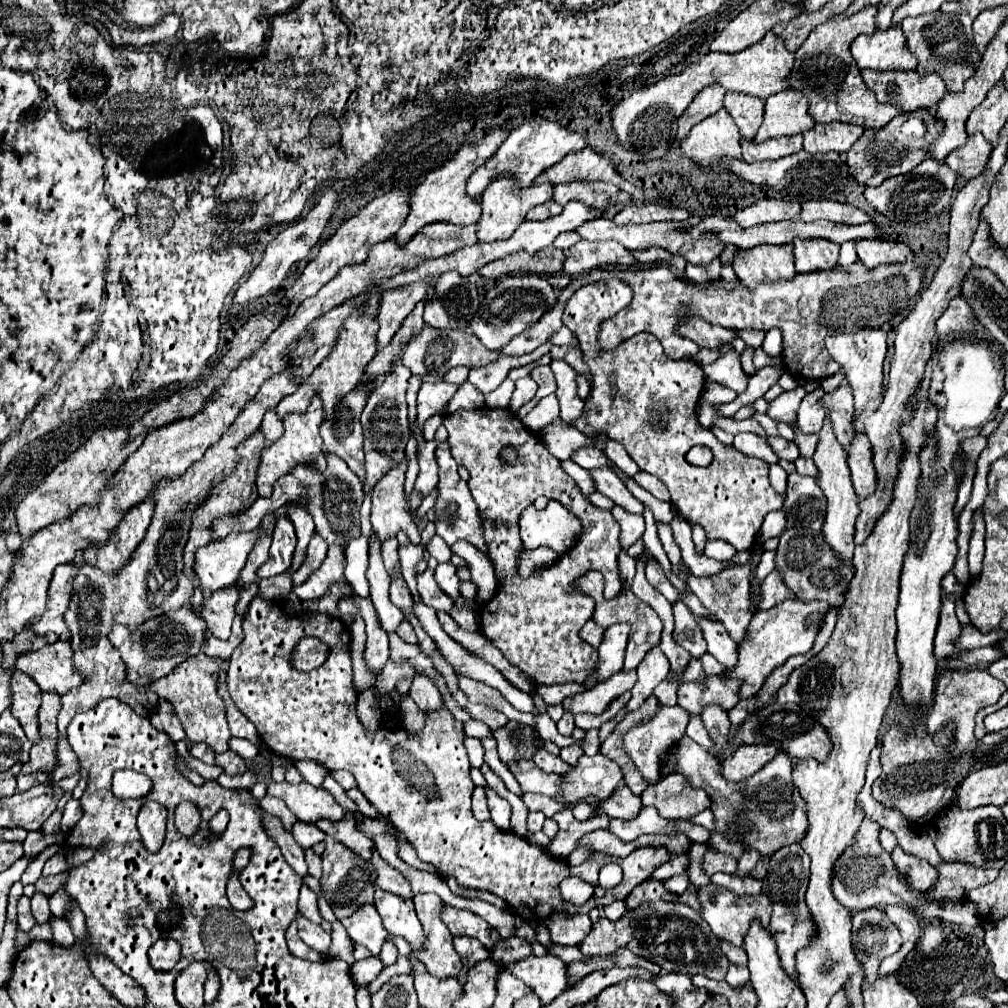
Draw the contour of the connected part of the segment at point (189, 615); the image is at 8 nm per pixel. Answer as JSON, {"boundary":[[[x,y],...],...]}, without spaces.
{"boundary":[[[177,609],[175,613],[163,613],[163,617],[151,617],[141,623],[135,631],[125,629],[125,625],[113,623],[109,631],[109,641],[121,653],[123,663],[127,665],[127,677],[135,685],[149,685],[155,679],[161,679],[181,661],[201,651],[201,635],[205,631],[205,621],[199,619],[189,609]]]}

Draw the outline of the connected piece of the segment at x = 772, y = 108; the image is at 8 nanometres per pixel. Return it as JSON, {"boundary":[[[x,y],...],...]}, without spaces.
{"boundary":[[[781,91],[765,99],[765,121],[755,135],[755,141],[767,141],[783,135],[809,131],[815,121],[807,115],[807,99],[799,91]]]}

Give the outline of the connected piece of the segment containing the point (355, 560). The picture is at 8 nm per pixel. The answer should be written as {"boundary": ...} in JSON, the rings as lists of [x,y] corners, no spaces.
{"boundary":[[[357,537],[345,549],[345,577],[359,597],[369,597],[369,581],[365,577],[369,563],[369,541]]]}

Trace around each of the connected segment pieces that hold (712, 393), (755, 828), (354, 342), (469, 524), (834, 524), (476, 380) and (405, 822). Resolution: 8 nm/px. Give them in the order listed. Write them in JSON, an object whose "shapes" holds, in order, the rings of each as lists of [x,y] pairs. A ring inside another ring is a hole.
{"shapes":[[[[707,383],[701,400],[713,404],[730,403],[737,397],[736,392],[718,383]]],[[[687,735],[675,747],[671,747],[671,753],[677,759],[673,771],[681,773],[689,781],[689,785],[705,789],[715,803],[711,811],[715,813],[715,819],[717,819],[717,831],[711,833],[711,839],[709,839],[709,845],[713,847],[713,851],[719,851],[719,853],[739,859],[743,853],[743,847],[751,845],[763,857],[771,857],[783,845],[799,843],[801,837],[805,837],[805,831],[807,831],[805,801],[801,799],[797,787],[791,781],[791,759],[785,753],[779,753],[777,759],[769,761],[751,779],[745,779],[735,785],[729,785],[729,781],[725,781],[721,777],[721,761],[711,757],[709,753],[705,753],[705,747],[701,747]],[[745,785],[747,785],[747,793],[749,793],[747,797],[741,795],[741,787],[745,787]],[[741,817],[745,821],[749,819],[749,831],[747,831],[743,843],[735,841],[735,839],[725,839],[723,837],[725,825],[735,819],[741,819]]],[[[371,287],[369,293],[369,305],[367,309],[361,313],[361,311],[355,311],[353,315],[349,315],[343,323],[343,329],[339,333],[339,341],[335,345],[335,349],[331,351],[331,355],[319,365],[315,367],[315,371],[301,383],[301,387],[285,397],[279,405],[277,405],[277,415],[279,419],[291,415],[291,413],[305,413],[305,409],[311,405],[313,397],[321,397],[323,401],[323,409],[325,409],[325,419],[327,417],[333,417],[335,413],[335,407],[337,407],[337,401],[341,401],[341,397],[345,397],[345,393],[351,393],[355,389],[355,385],[359,383],[363,371],[365,371],[365,365],[371,361],[373,353],[377,353],[375,349],[375,333],[377,333],[377,309],[379,309],[379,303],[381,303],[381,297],[379,297],[379,287]]],[[[439,443],[437,451],[437,465],[439,465],[439,483],[437,483],[437,499],[435,499],[435,527],[437,527],[437,535],[443,537],[447,541],[447,545],[453,545],[459,539],[465,539],[473,545],[477,545],[483,553],[485,549],[485,541],[481,537],[481,519],[479,519],[479,511],[477,505],[473,501],[473,495],[467,487],[467,483],[457,475],[457,461],[453,459],[451,451],[449,451],[449,443]]],[[[825,419],[821,431],[819,431],[819,445],[817,451],[813,455],[813,461],[819,469],[819,487],[823,491],[823,495],[827,497],[827,515],[825,515],[825,523],[821,527],[821,533],[825,537],[825,543],[833,549],[833,553],[837,553],[837,557],[841,557],[841,561],[851,561],[853,559],[853,531],[855,531],[855,519],[859,515],[859,497],[855,495],[855,489],[851,485],[851,477],[849,477],[849,467],[847,467],[847,453],[843,451],[841,443],[835,439],[831,423]]],[[[545,343],[541,347],[537,347],[533,353],[529,355],[521,355],[521,357],[509,357],[509,355],[503,355],[499,357],[497,361],[485,365],[485,367],[479,367],[479,369],[471,369],[469,373],[469,383],[475,385],[481,393],[489,393],[493,389],[497,389],[501,385],[501,381],[507,377],[507,373],[513,369],[513,367],[521,367],[521,365],[527,365],[531,361],[537,361],[541,359],[545,353],[551,351],[553,345]]],[[[253,599],[245,617],[243,617],[243,641],[229,657],[227,667],[227,687],[229,693],[237,705],[237,709],[257,727],[261,739],[265,745],[275,751],[281,757],[287,759],[313,759],[321,763],[325,769],[347,769],[355,775],[359,791],[371,801],[371,805],[383,813],[395,829],[413,845],[419,859],[425,863],[431,863],[437,867],[439,875],[449,879],[455,877],[461,887],[469,889],[483,889],[489,891],[501,899],[505,899],[511,907],[511,911],[517,917],[525,917],[525,921],[541,921],[549,917],[555,911],[569,911],[569,913],[589,913],[593,907],[605,907],[613,903],[615,899],[625,899],[637,885],[649,879],[649,875],[669,861],[667,849],[657,847],[643,847],[633,851],[629,857],[619,859],[607,853],[595,853],[585,863],[577,865],[577,869],[571,869],[567,861],[557,859],[549,855],[545,847],[533,845],[525,837],[517,837],[513,831],[501,831],[495,827],[493,821],[477,821],[471,811],[471,793],[475,789],[471,777],[469,777],[469,759],[467,751],[463,747],[463,723],[455,721],[453,715],[447,709],[441,709],[439,713],[429,713],[425,721],[425,729],[419,735],[407,735],[399,725],[397,727],[379,727],[375,735],[365,733],[363,725],[357,721],[355,715],[355,701],[357,693],[351,685],[351,657],[349,657],[349,631],[345,629],[345,623],[331,615],[321,613],[303,613],[297,617],[289,617],[279,603],[265,601],[265,599]],[[303,637],[315,637],[321,643],[329,647],[329,657],[325,663],[313,671],[299,671],[293,667],[293,651],[297,643]],[[607,863],[619,863],[623,869],[623,881],[611,889],[605,891],[597,887],[597,875],[603,865]],[[571,875],[581,877],[583,881],[591,883],[595,887],[593,897],[581,905],[573,907],[563,901],[559,893],[559,883]]]]}

